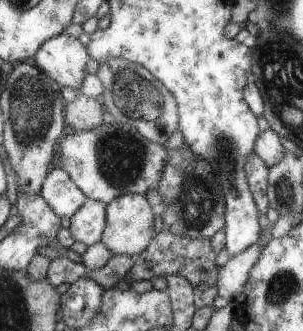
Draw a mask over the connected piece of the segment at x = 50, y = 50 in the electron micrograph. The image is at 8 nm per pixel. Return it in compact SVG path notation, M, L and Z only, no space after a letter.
M61 32L45 40L43 48L36 55L36 64L52 77L61 87L79 89L88 75L85 68L90 56L88 48L73 36Z

